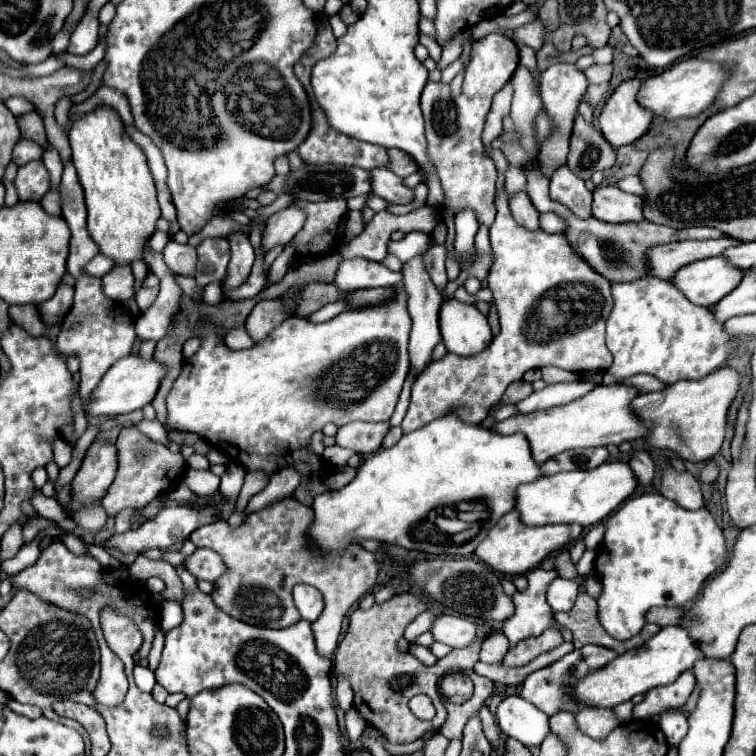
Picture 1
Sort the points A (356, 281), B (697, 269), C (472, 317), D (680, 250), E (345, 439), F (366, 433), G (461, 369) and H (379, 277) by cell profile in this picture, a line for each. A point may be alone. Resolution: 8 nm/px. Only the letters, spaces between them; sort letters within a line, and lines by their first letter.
A H
B
C
D
E F
G

